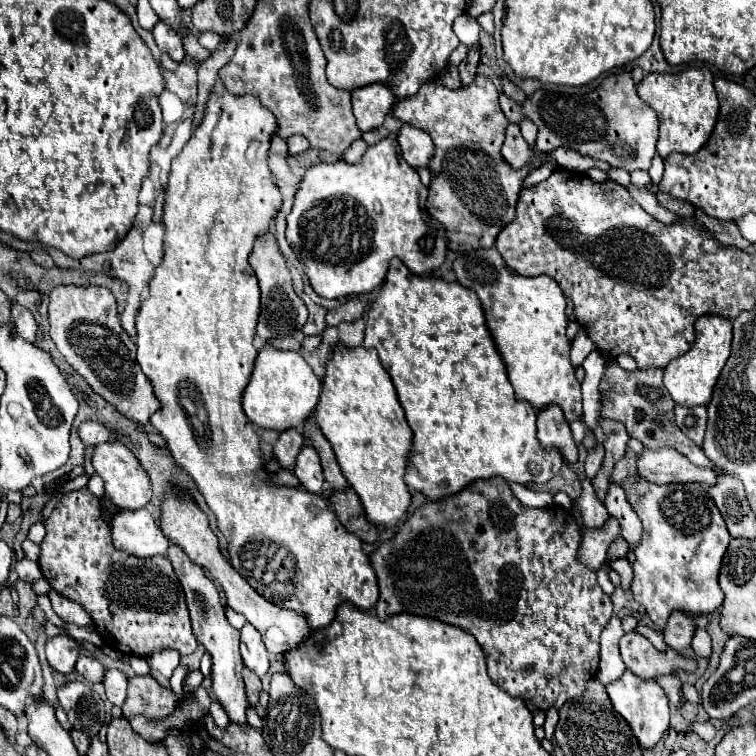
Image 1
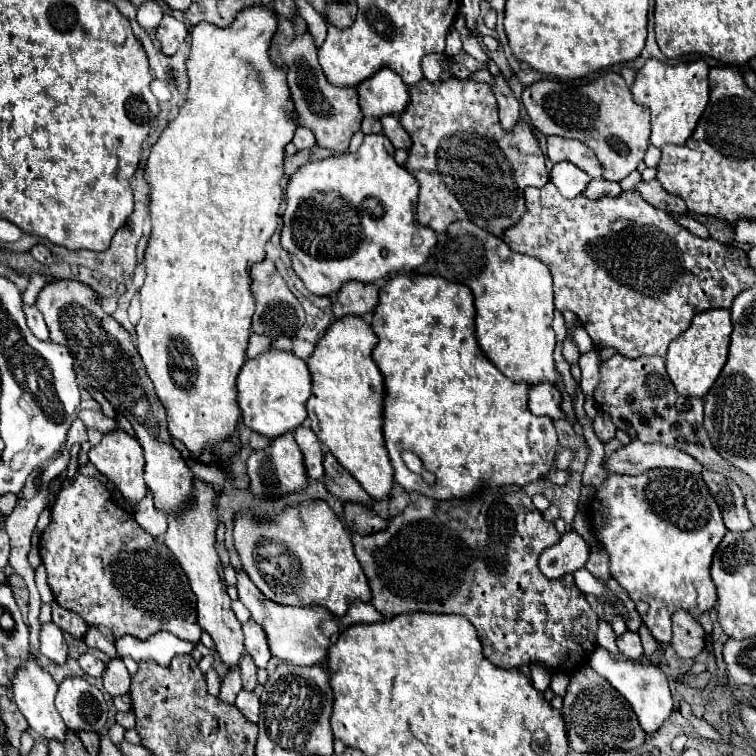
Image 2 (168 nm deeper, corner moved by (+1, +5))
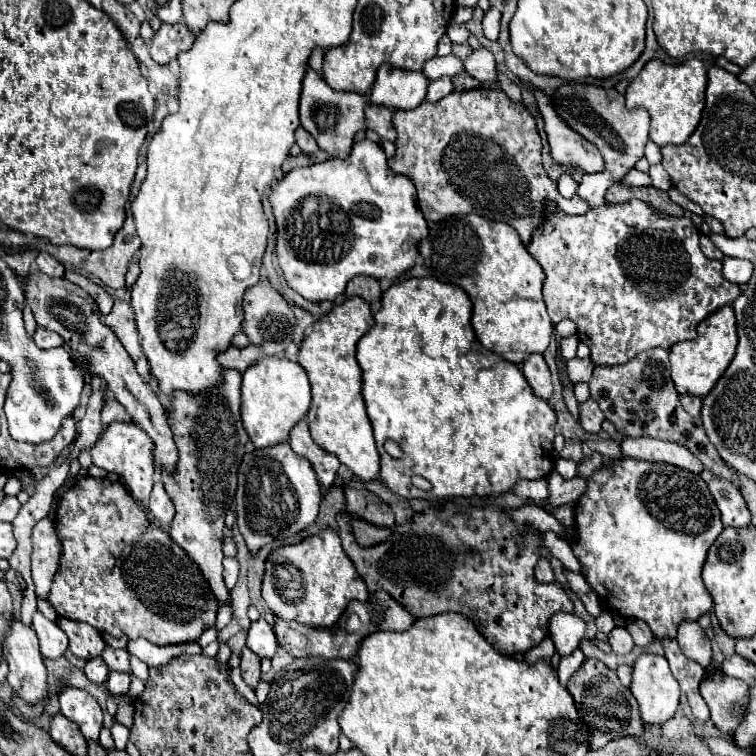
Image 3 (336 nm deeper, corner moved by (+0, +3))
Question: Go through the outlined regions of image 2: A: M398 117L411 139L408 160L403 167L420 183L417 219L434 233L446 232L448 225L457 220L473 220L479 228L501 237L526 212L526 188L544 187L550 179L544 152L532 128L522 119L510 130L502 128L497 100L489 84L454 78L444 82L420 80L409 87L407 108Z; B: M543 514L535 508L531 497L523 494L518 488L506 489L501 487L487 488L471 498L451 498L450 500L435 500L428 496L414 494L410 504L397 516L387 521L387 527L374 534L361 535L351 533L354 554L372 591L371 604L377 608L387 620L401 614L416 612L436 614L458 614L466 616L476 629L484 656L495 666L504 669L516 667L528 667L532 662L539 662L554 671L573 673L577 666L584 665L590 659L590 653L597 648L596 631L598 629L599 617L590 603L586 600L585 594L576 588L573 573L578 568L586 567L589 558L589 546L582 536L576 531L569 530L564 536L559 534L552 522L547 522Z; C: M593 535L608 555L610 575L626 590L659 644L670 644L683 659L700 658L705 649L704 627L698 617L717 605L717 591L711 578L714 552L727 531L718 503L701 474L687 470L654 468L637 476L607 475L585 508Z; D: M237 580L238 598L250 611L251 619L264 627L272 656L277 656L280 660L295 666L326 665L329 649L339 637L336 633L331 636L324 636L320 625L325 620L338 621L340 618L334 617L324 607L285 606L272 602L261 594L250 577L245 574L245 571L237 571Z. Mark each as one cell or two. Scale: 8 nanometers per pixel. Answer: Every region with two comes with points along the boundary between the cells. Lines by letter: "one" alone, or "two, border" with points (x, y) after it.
A: one
B: two, border (561, 536), (538, 556), (537, 566), (550, 579), (565, 573), (572, 574)
C: two, border (697, 619), (685, 609), (678, 609), (670, 618), (672, 634), (669, 642)
D: one

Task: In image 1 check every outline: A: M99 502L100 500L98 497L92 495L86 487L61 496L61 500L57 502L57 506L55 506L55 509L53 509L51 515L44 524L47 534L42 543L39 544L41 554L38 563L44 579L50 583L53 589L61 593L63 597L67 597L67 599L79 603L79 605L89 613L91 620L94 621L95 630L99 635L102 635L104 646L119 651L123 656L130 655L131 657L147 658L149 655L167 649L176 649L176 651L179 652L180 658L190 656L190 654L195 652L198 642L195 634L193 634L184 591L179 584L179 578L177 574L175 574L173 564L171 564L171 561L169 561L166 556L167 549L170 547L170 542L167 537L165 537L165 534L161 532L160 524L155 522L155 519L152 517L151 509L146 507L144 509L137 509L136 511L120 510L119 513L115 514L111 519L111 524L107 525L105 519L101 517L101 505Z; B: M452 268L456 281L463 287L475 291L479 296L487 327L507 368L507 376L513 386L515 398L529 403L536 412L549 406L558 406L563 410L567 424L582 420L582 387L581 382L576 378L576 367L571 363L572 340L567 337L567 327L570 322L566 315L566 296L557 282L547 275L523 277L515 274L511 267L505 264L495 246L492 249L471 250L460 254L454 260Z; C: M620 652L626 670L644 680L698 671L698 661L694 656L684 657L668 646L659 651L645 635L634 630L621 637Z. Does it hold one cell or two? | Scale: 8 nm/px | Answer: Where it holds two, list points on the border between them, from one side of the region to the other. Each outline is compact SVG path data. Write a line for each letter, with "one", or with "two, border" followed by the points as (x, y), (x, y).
A: two, border (110, 525), (109, 535), (111, 544), (119, 551), (141, 558), (165, 554)
B: one
C: one

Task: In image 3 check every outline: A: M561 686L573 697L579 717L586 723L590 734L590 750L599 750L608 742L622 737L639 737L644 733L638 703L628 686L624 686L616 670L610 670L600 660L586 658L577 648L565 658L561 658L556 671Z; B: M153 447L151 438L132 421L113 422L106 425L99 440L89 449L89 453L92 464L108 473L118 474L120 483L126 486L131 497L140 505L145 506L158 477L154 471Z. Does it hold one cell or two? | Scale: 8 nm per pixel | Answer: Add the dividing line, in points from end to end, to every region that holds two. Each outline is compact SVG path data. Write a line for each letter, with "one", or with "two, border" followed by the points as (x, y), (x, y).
A: two, border (586, 658), (570, 676), (566, 686)
B: one

